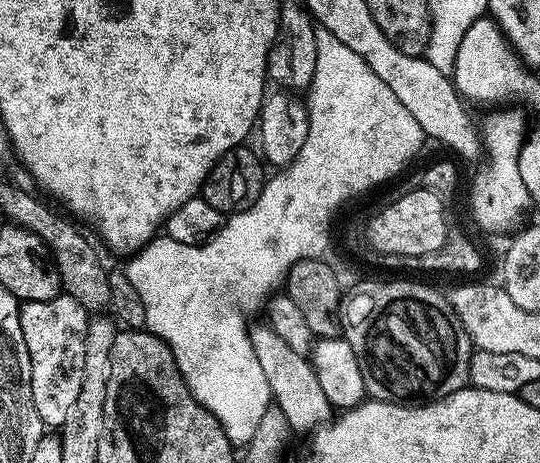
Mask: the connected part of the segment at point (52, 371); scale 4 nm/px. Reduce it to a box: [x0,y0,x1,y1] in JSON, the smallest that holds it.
[21,293,90,429]

